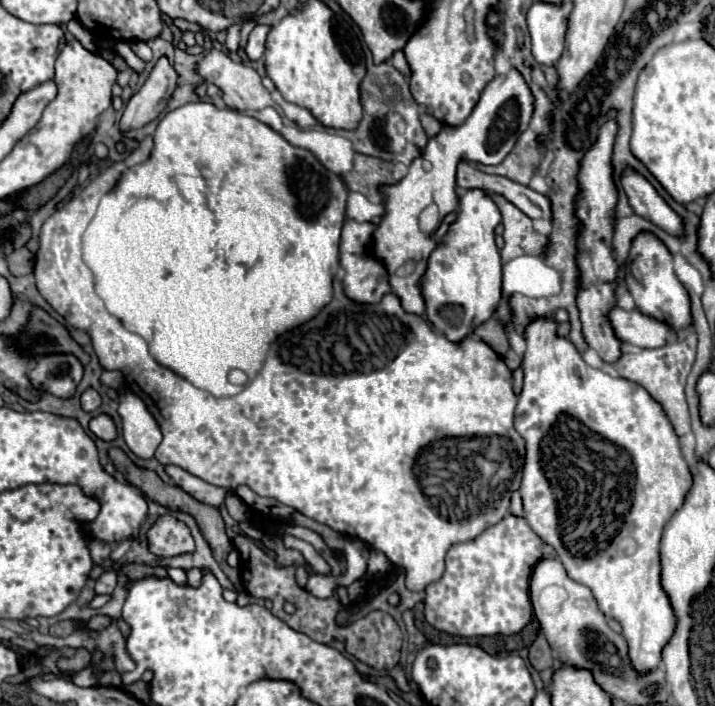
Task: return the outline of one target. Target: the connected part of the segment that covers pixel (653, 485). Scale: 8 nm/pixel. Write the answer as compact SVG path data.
M537 320L537 322L529 324L525 330L525 340L527 340L527 350L525 350L523 364L521 364L521 368L525 372L525 382L523 382L523 392L519 396L519 404L515 410L515 430L525 440L525 450L527 450L525 466L523 466L523 480L521 480L521 488L519 488L521 498L523 498L523 512L525 512L523 516L525 516L527 524L531 526L531 530L545 544L551 544L555 548L567 574L575 582L581 582L587 588L591 588L599 610L605 616L609 616L621 624L623 636L627 642L629 662L633 664L633 670L643 676L645 672L653 672L659 666L661 652L663 652L665 644L669 644L669 640L673 638L673 628L677 626L677 616L673 612L673 606L669 604L669 596L661 588L659 542L661 542L661 534L663 534L667 520L673 516L673 512L677 512L677 508L681 508L685 494L691 488L689 464L683 458L679 438L677 438L671 422L667 420L663 408L639 384L633 384L631 380L625 380L621 376L611 376L603 370L591 368L567 338L557 336L557 322L553 322L553 320Z

